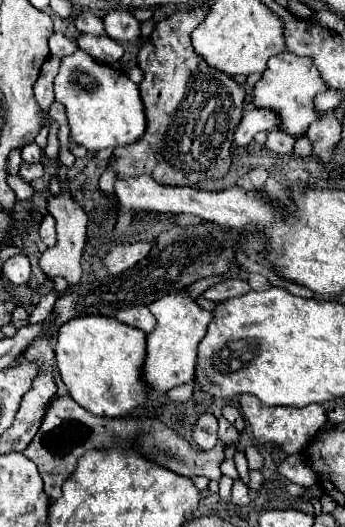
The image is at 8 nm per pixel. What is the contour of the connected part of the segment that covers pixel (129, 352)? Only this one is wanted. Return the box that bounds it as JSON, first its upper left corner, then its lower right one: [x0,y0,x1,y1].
[56,315,148,417]

